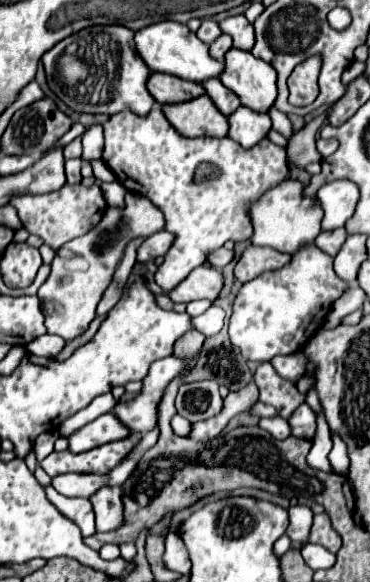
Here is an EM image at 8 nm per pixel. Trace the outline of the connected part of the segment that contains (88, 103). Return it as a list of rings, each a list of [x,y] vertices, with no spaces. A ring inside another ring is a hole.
[[[110,24],[110,26],[84,28],[68,38],[64,38],[62,42],[58,42],[54,48],[50,48],[50,52],[46,52],[42,56],[42,62],[46,68],[50,90],[74,112],[112,116],[122,110],[132,110],[138,116],[146,116],[154,106],[154,98],[146,88],[150,68],[146,66],[146,62],[140,60],[140,54],[136,52],[136,46],[134,46],[134,32],[126,26]],[[66,54],[82,60],[88,66],[86,80],[78,82],[76,86],[66,86],[56,76],[58,60]]]

